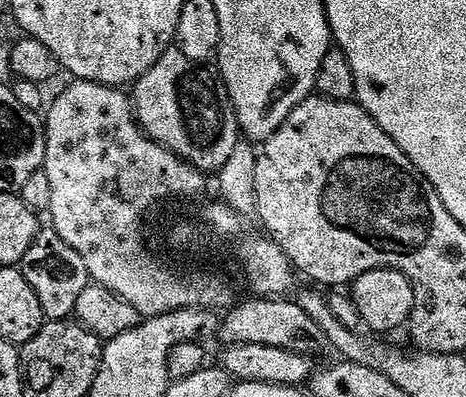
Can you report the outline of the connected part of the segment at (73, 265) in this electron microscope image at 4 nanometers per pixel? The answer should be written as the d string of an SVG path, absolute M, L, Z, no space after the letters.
M45 228L38 233L37 239L27 248L23 260L19 264L23 276L27 276L27 284L35 288L35 296L39 296L39 304L43 308L46 319L65 320L73 314L75 304L79 304L79 296L83 288L91 284L87 264L83 264L83 256L63 240L51 228Z

